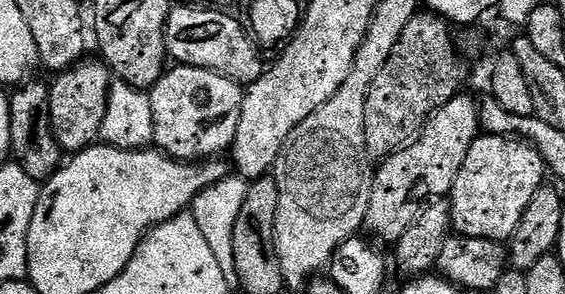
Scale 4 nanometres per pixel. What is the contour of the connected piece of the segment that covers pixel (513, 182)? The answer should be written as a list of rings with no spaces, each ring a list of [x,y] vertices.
[[[483,133],[468,150],[468,156],[450,189],[454,230],[464,236],[480,236],[505,243],[516,232],[520,216],[532,196],[547,181],[546,161],[529,142],[516,137]]]

